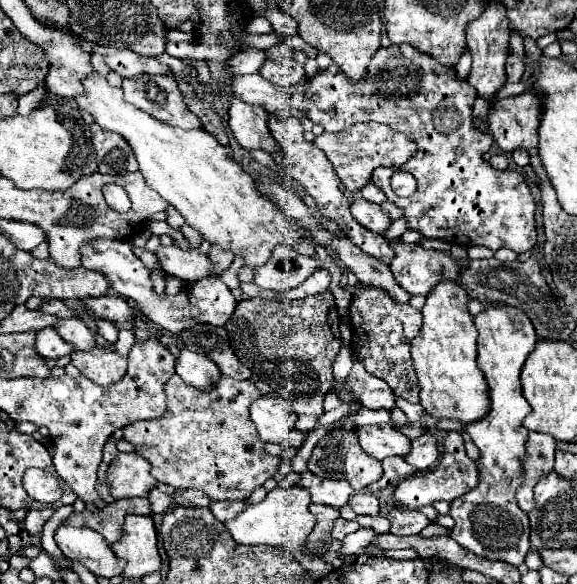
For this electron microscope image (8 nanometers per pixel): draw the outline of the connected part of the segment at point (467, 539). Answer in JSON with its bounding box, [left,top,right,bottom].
[449,305,537,564]

